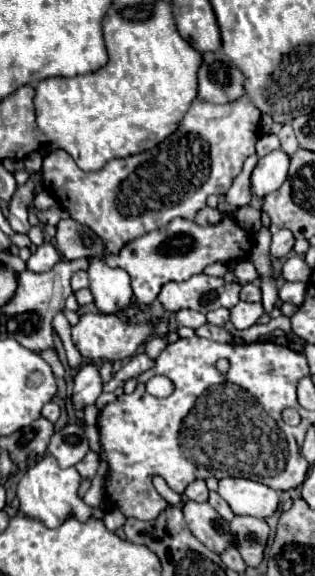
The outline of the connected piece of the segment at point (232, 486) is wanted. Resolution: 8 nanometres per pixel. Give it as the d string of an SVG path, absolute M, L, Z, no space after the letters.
M235 477L221 479L217 493L229 503L235 515L251 515L265 519L273 515L279 505L277 491L249 479L235 479Z

